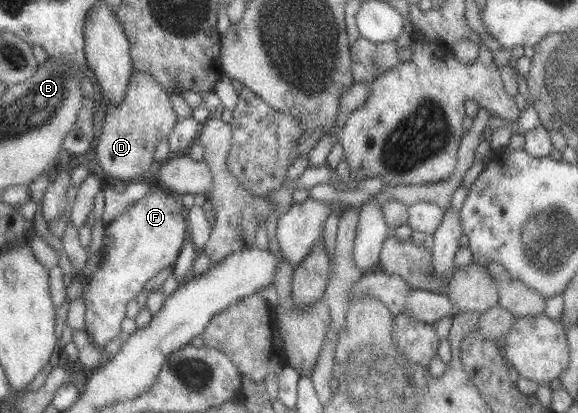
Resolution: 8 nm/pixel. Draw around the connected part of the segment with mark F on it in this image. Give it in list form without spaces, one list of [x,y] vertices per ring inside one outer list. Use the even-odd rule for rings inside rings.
[[[152,188],[104,223],[100,264],[97,271],[85,276],[81,293],[85,308],[84,332],[97,348],[114,346],[114,341],[121,336],[120,322],[125,317],[126,304],[135,300],[147,280],[173,265],[188,236],[183,210],[177,197],[163,188]]]

